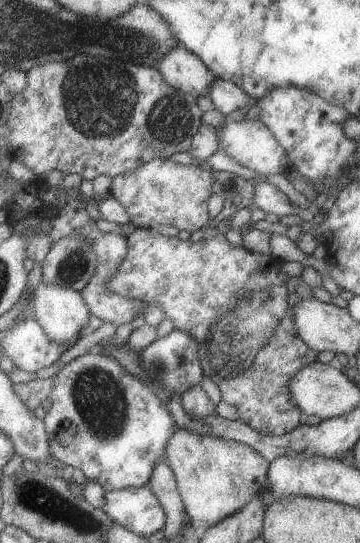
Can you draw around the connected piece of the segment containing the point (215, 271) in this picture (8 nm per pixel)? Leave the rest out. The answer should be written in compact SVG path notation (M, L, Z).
M134 227L125 239L126 256L104 286L125 299L140 299L146 304L160 306L165 318L173 322L174 329L194 340L202 374L218 386L221 401L234 406L243 423L272 436L282 436L296 428L301 412L290 396L288 380L298 368L316 362L319 352L308 348L298 338L292 322L292 307L286 301L289 277L281 270L282 261L270 254L252 252L242 245L235 247L220 233L209 240L191 242L163 236L150 228Z

